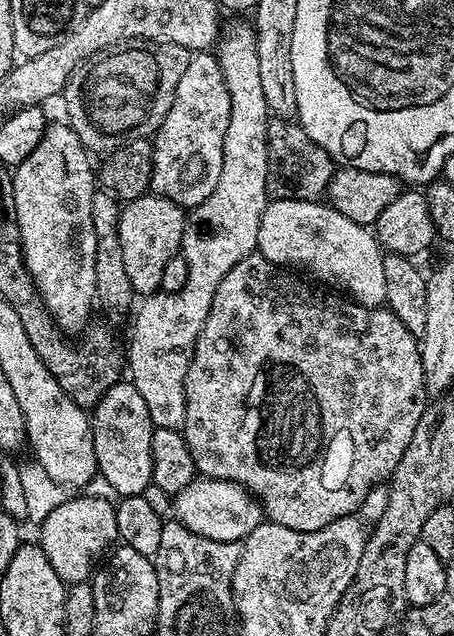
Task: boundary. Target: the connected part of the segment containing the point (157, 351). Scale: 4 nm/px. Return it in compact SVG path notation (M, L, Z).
M248 21L233 22L230 26L228 23L218 37L215 53L219 68L223 68L223 80L227 80L227 92L231 92L231 120L227 120L227 136L223 136L223 172L219 172L219 184L215 184L215 192L211 192L211 196L207 196L203 204L192 207L187 214L179 251L187 260L187 284L183 284L179 292L148 295L142 301L145 303L136 307L137 319L133 322L133 335L129 338L129 346L127 342L128 377L133 386L139 388L139 396L147 400L147 412L151 412L151 420L156 428L181 430L184 427L187 416L187 368L191 368L199 332L203 332L203 324L211 312L211 300L215 300L215 292L219 284L223 284L223 276L227 276L227 272L231 272L231 268L235 268L239 260L257 250L259 224L270 201L267 124L271 115L267 108L267 99L263 97L263 83L259 76L257 31Z

